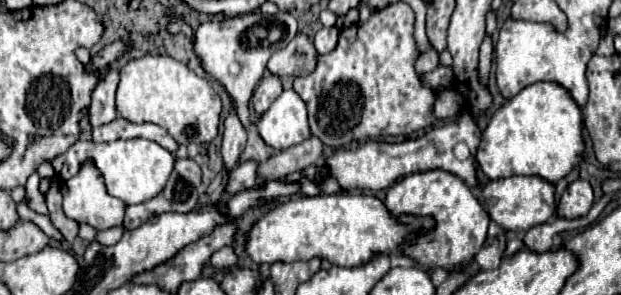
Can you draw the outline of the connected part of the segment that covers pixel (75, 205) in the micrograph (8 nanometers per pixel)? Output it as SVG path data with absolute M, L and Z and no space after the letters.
M84 162L82 170L74 178L70 178L62 184L62 196L64 196L64 214L68 218L72 218L74 222L90 224L96 230L108 230L114 226L122 226L126 204L118 198L112 198L106 192L104 180L92 162Z

